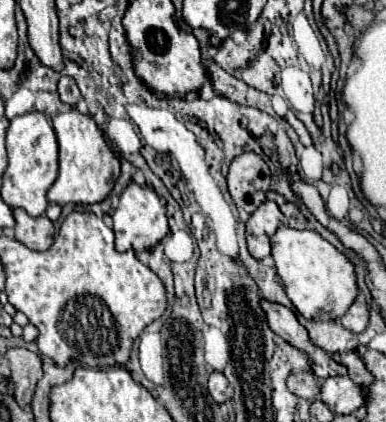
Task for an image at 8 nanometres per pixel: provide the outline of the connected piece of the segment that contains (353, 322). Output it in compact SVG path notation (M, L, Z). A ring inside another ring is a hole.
M360 293L340 321L346 329L350 329L354 333L362 333L368 327L368 317L370 317L370 309L368 309L364 293Z

